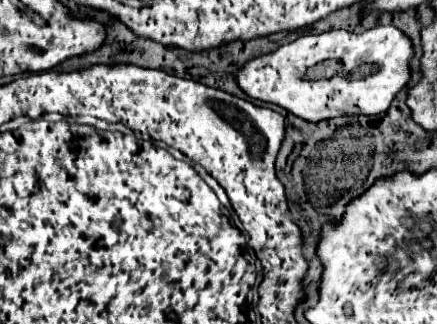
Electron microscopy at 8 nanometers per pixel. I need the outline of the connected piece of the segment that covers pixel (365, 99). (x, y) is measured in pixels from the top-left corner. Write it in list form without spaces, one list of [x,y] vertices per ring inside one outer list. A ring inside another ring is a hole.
[[[376,25],[364,33],[326,31],[320,35],[302,35],[272,53],[246,61],[244,67],[236,71],[236,83],[250,99],[274,103],[308,123],[338,115],[376,115],[384,113],[394,95],[408,83],[410,57],[410,39],[392,25]],[[326,59],[338,59],[342,63],[342,71],[336,77],[326,81],[302,79],[308,67]],[[362,65],[370,65],[370,73],[356,77],[356,71]]]

